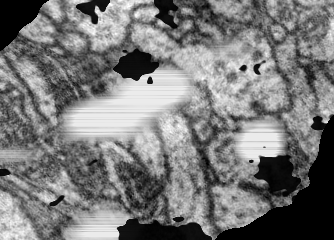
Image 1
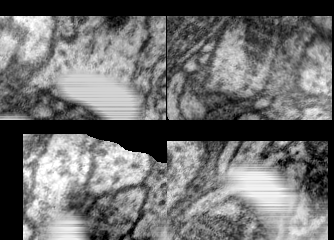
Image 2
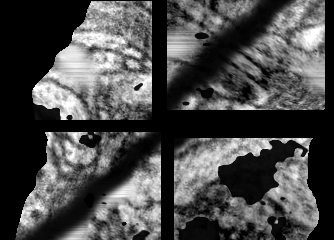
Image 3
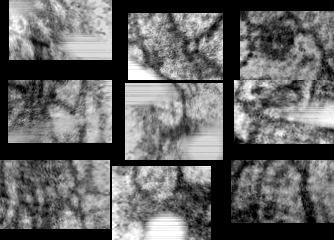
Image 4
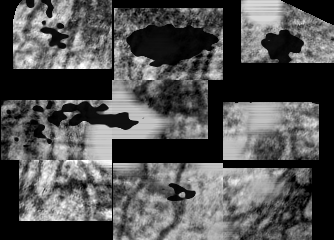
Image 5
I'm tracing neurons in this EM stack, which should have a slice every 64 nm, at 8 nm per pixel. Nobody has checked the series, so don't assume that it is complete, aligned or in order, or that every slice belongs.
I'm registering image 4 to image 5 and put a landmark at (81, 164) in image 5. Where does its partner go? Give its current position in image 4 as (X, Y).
(92, 194)

